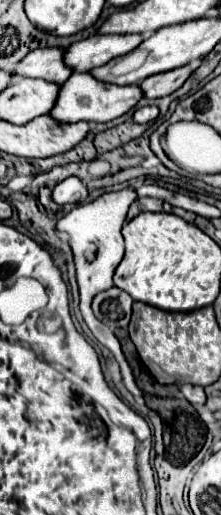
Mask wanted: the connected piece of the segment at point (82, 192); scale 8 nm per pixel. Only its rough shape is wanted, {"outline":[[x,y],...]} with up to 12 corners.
{"outline":[[65,178],[53,190],[57,204],[85,202],[87,186],[81,178]]}

